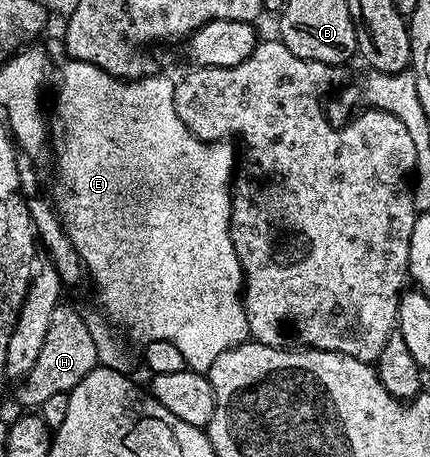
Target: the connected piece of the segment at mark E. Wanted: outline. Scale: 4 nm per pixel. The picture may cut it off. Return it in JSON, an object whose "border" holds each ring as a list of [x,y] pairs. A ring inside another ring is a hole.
{"border":[[[118,80],[114,84],[60,84],[57,91],[57,124],[61,127],[61,141],[57,148],[57,185],[53,188],[52,203],[66,235],[73,243],[80,263],[89,271],[97,296],[105,307],[105,312],[117,324],[130,328],[137,336],[145,336],[146,341],[162,340],[183,354],[186,368],[195,372],[208,373],[211,362],[227,350],[246,343],[250,339],[249,323],[243,303],[243,277],[241,263],[235,254],[235,246],[229,233],[229,206],[231,203],[231,181],[235,175],[234,145],[224,140],[200,140],[175,114],[173,101],[174,81],[166,84],[144,84],[139,80]]]}

